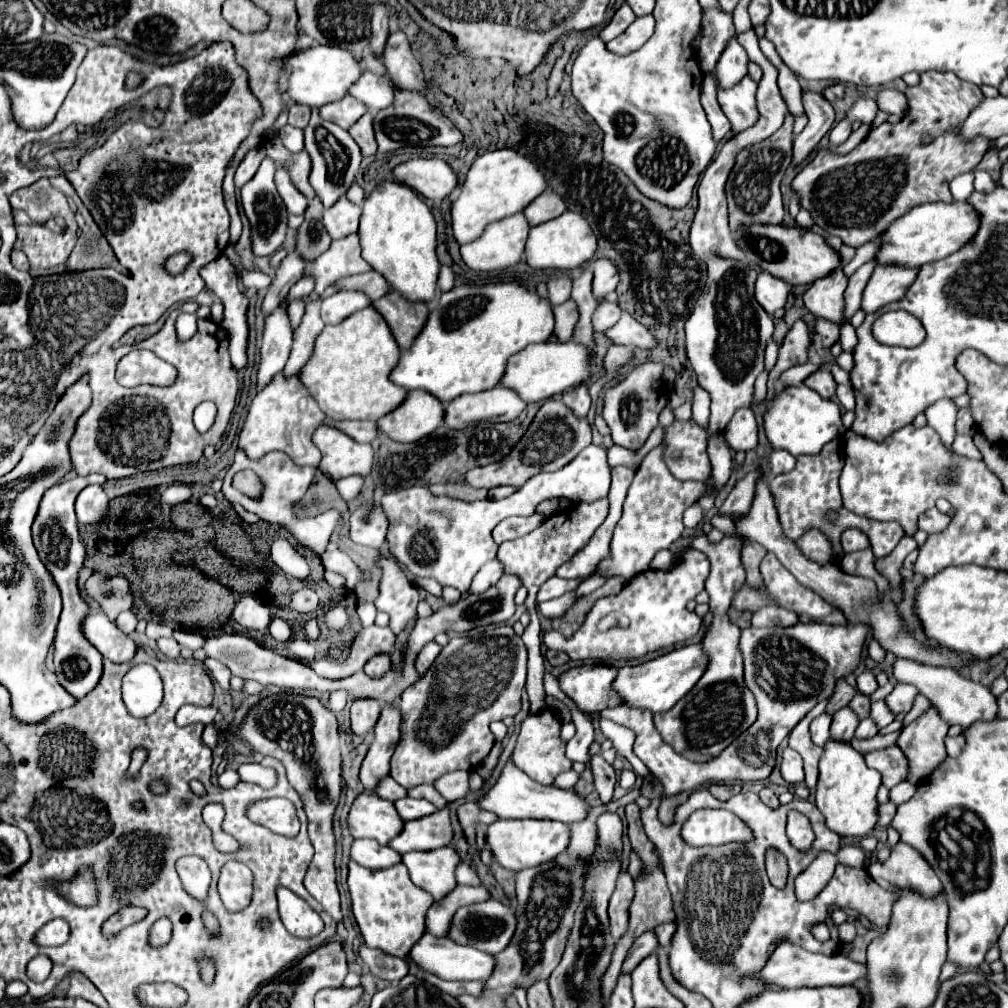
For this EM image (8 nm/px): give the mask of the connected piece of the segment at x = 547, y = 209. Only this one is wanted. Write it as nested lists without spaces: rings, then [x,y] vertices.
[[[543,192],[533,202],[527,204],[527,208],[523,210],[523,216],[531,226],[537,226],[561,216],[563,212],[565,212],[563,198],[555,196],[555,192]]]

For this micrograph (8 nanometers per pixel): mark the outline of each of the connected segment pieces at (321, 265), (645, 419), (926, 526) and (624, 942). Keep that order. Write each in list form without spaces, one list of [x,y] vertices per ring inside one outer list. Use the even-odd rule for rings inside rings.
[[[349,234],[345,238],[333,240],[331,248],[323,252],[315,262],[309,262],[303,270],[303,276],[311,276],[315,282],[315,294],[319,296],[319,290],[331,286],[335,280],[349,276],[349,274],[361,274],[369,272],[371,266],[361,258],[361,246],[357,234]]]
[[[643,362],[635,366],[627,378],[605,390],[603,412],[601,416],[611,428],[611,438],[615,444],[637,450],[645,444],[649,434],[659,424],[659,412],[669,404],[669,388],[663,382],[663,364],[661,362]]]
[[[931,508],[923,516],[919,516],[919,528],[925,530],[927,534],[943,532],[949,526],[949,522],[951,522],[951,516],[939,512],[937,508]]]
[[[635,802],[627,804],[625,806],[625,816],[627,816],[627,824],[629,824],[629,840],[631,840],[631,846],[633,850],[641,856],[641,860],[645,862],[645,874],[635,882],[635,898],[631,902],[631,908],[629,908],[629,926],[627,926],[627,932],[615,942],[615,950],[613,950],[613,958],[611,958],[611,964],[607,968],[607,972],[603,974],[601,978],[601,1002],[603,1006],[607,1006],[609,1002],[609,996],[617,984],[617,978],[621,974],[621,964],[623,964],[623,958],[627,954],[627,950],[631,948],[631,944],[635,942],[637,936],[641,936],[641,932],[647,932],[663,922],[675,922],[675,912],[673,912],[673,902],[671,902],[671,894],[667,890],[667,882],[665,882],[665,876],[663,872],[659,870],[659,858],[657,858],[657,852],[653,850],[653,844],[647,840],[645,832],[643,832],[643,826],[641,826],[641,820],[639,820],[639,806]]]

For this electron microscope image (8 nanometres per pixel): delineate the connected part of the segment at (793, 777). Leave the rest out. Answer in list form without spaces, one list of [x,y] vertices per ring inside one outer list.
[[[785,748],[783,750],[783,762],[781,762],[781,774],[785,778],[785,782],[789,784],[799,784],[803,782],[805,774],[803,774],[803,760],[801,756],[791,750],[791,748]]]

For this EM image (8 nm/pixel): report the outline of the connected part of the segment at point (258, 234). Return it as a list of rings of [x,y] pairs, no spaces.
[[[265,158],[257,170],[257,174],[241,188],[241,202],[243,202],[243,210],[251,222],[251,238],[253,238],[253,252],[261,254],[261,256],[269,256],[271,252],[275,252],[283,240],[285,240],[285,232],[287,232],[287,210],[285,204],[277,192],[277,186],[273,182],[275,176],[275,164],[271,158]]]

